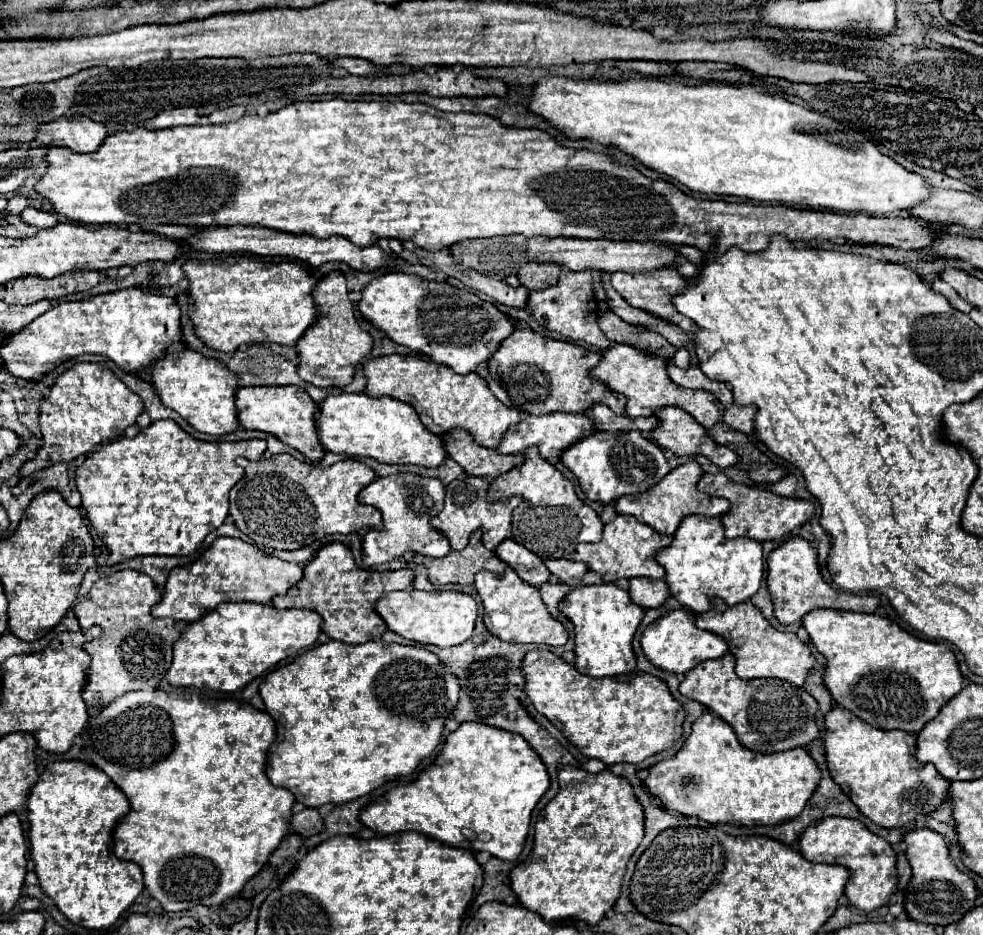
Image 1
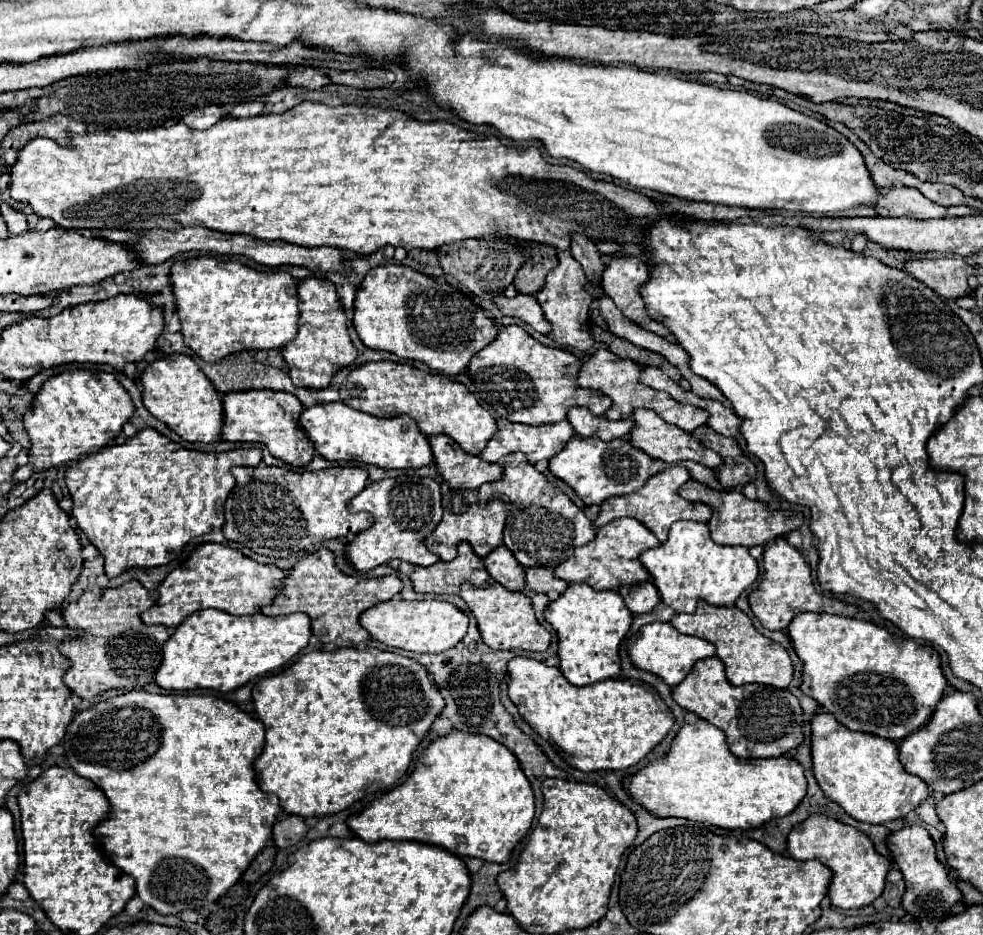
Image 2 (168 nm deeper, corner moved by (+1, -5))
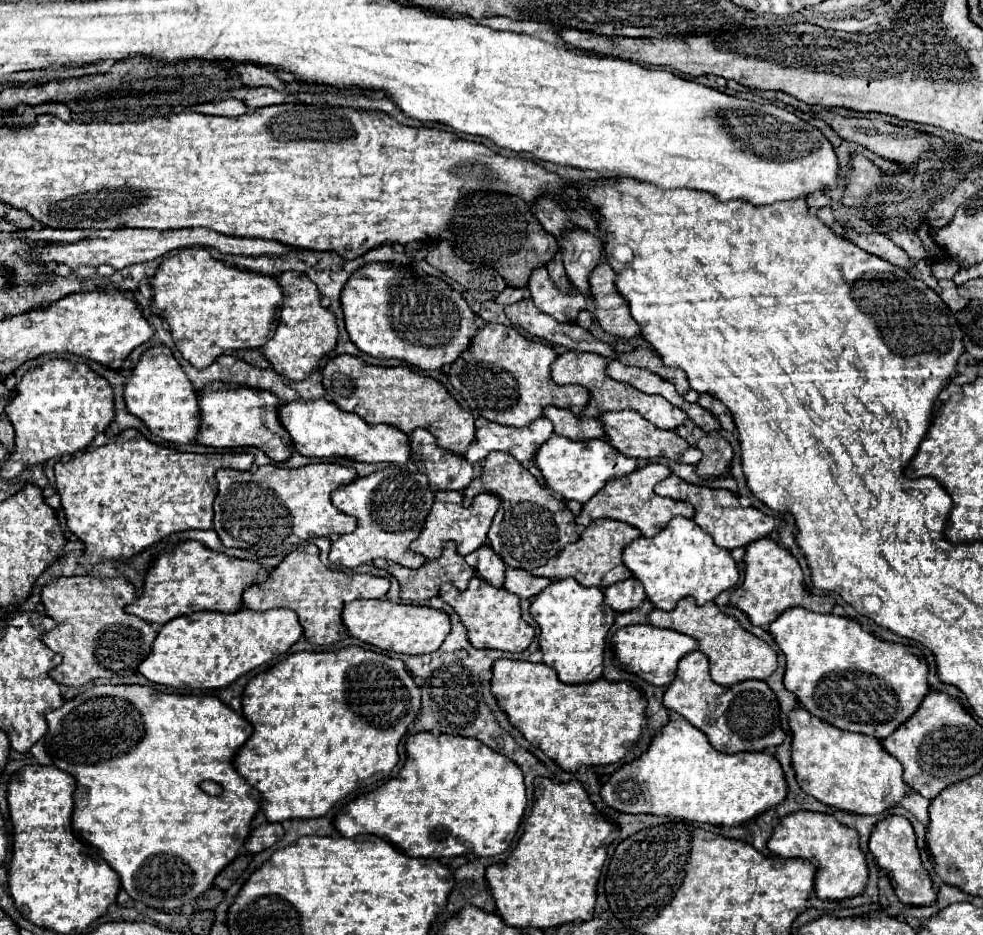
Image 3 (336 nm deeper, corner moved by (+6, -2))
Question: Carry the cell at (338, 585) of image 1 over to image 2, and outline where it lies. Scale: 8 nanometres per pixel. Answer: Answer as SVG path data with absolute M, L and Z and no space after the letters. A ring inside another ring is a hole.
M320 548L294 564L286 576L282 590L268 606L262 606L260 612L266 616L304 612L312 620L312 632L320 642L362 648L370 640L370 634L360 626L360 614L378 602L392 600L396 594L400 594L400 590L402 582L396 576L352 578L342 574L334 564L334 554L328 548Z

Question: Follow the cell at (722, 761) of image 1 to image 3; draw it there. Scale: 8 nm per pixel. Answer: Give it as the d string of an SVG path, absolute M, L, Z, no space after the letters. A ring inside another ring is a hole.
M677 717L657 733L649 749L639 759L623 765L607 779L607 783L601 787L601 797L609 807L623 813L651 813L651 815L679 817L685 821L711 823L711 825L741 825L765 813L767 809L779 805L787 797L787 783L785 783L785 773L773 755L719 753L709 743L705 733L693 727L687 719Z

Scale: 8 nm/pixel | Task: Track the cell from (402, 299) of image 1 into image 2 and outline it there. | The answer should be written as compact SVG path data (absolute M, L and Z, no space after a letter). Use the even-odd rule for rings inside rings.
M386 262L366 274L356 292L352 322L364 346L424 362L430 370L446 376L460 374L470 358L498 334L496 324L466 294L452 288L442 278L430 278L394 262Z

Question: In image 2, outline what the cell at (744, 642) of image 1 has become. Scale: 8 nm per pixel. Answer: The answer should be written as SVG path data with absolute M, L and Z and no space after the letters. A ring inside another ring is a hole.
M698 602L694 614L676 614L670 624L680 634L690 634L704 638L716 646L716 656L724 662L724 672L730 684L742 686L742 684L766 684L774 688L786 688L792 680L794 666L788 656L788 652L770 638L762 636L754 626L752 620L738 610L736 606L710 606L706 602Z

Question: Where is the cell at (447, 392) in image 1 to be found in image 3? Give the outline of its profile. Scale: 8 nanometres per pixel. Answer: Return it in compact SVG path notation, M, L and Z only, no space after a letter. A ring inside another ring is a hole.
M337 355L323 367L323 387L329 399L343 411L361 415L367 423L387 423L399 427L403 433L413 433L417 427L431 431L441 447L463 455L475 439L475 417L463 409L445 385L433 377L419 375L409 367L379 367L367 365L359 357Z

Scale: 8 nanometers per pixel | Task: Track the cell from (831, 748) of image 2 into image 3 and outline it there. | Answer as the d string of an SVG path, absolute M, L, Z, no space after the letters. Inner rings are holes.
M807 709L791 711L789 727L793 731L793 769L797 771L797 781L801 783L801 789L807 795L813 795L821 803L837 807L841 811L857 813L857 815L875 815L899 805L903 797L909 793L909 785L903 781L901 763L895 757L891 757L887 751L883 751L883 745L879 739L873 739L871 735L841 731L817 719Z

